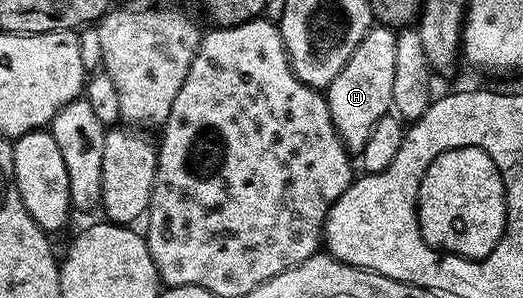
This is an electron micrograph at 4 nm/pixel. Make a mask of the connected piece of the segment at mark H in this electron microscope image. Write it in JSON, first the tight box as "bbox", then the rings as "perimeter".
{"bbox":[324,27,396,155],"perimeter":[[[372,27],[360,39],[356,51],[344,63],[340,75],[327,85],[324,96],[338,138],[351,154],[361,155],[368,135],[378,120],[392,109],[392,79],[396,72],[396,33],[385,27]]]}

